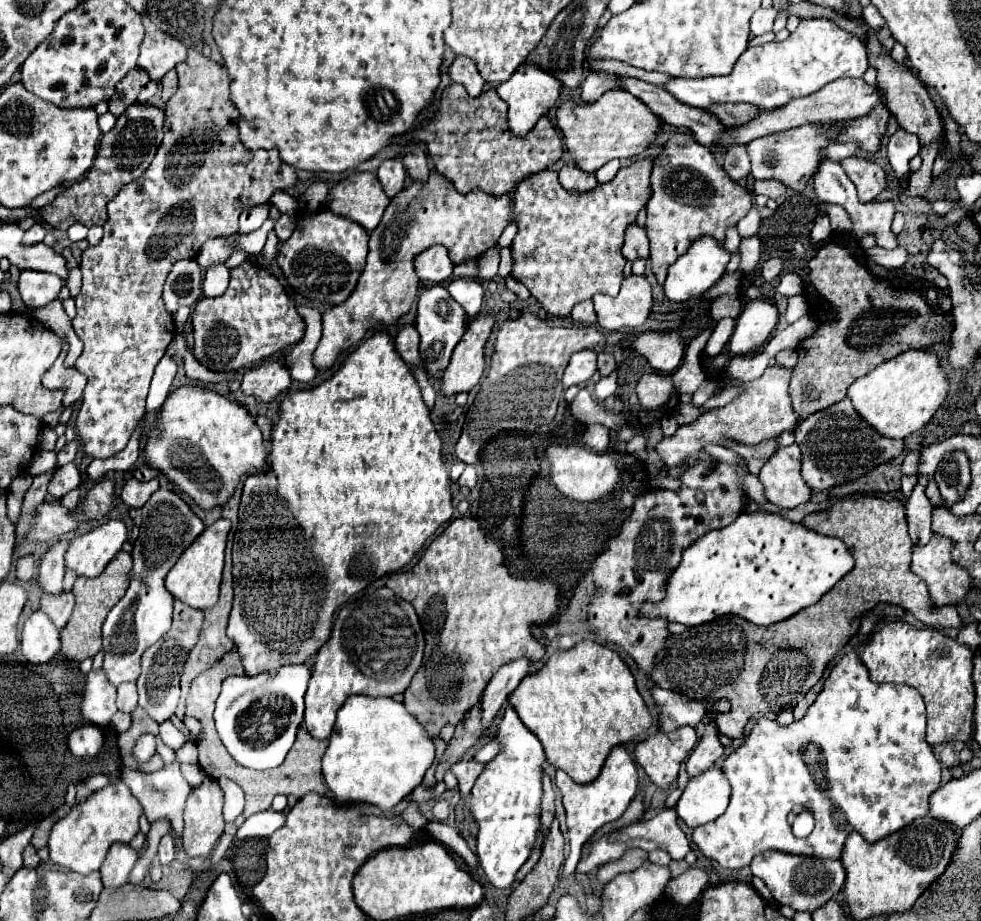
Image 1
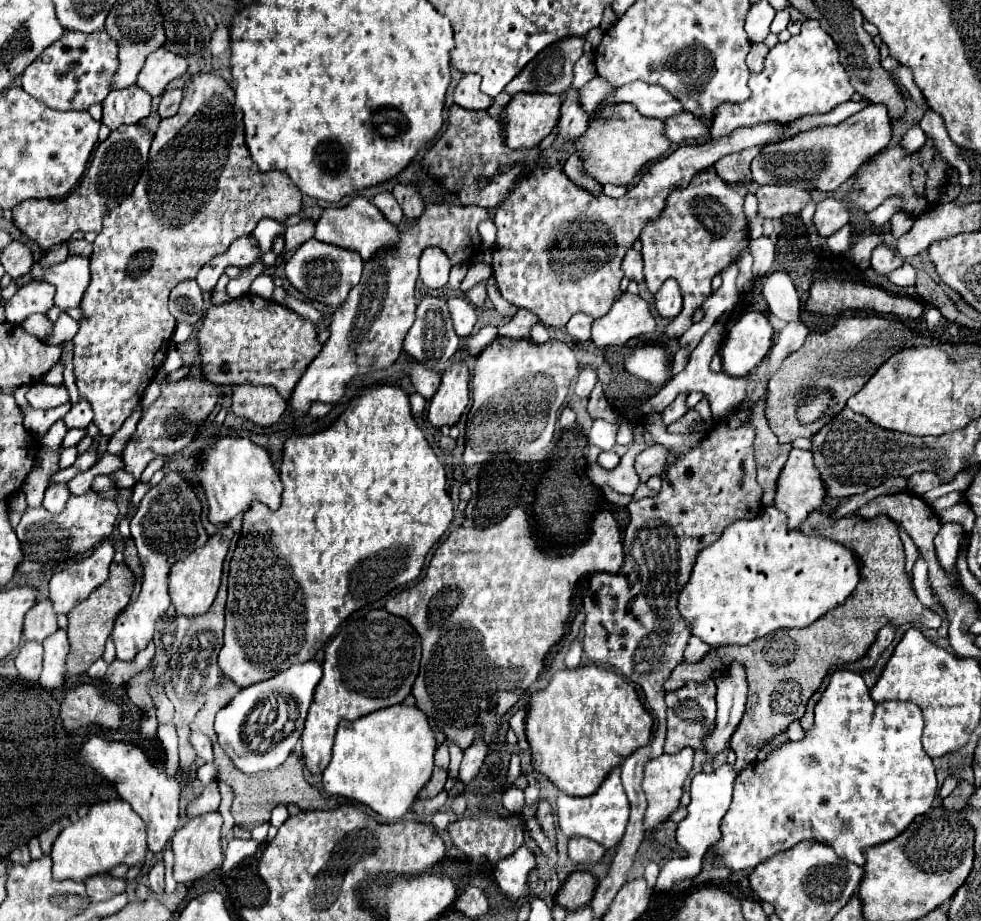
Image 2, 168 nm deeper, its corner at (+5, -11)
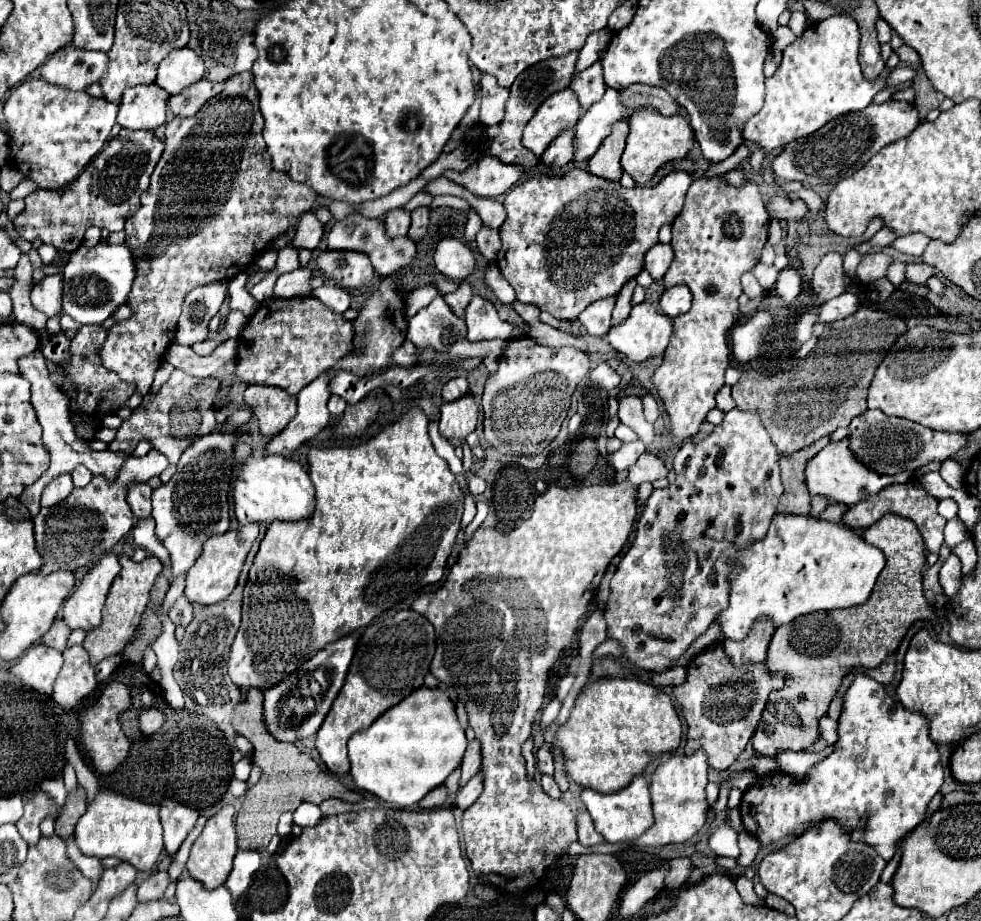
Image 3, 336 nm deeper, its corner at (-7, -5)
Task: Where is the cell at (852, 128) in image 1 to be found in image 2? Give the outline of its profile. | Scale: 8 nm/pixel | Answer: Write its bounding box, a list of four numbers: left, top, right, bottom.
[752,105,892,191]

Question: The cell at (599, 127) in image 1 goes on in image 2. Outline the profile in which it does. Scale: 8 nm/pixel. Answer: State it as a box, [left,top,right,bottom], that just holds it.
[574,105,670,187]

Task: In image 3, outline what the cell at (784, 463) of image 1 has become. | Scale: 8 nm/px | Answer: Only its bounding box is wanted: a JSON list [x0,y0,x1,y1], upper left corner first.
[804,441,913,505]

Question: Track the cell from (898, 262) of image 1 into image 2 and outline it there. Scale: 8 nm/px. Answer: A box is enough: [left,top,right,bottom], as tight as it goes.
[888,263,916,287]

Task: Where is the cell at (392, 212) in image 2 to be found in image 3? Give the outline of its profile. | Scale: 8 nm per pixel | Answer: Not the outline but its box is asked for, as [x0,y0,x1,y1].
[386,209,410,237]

